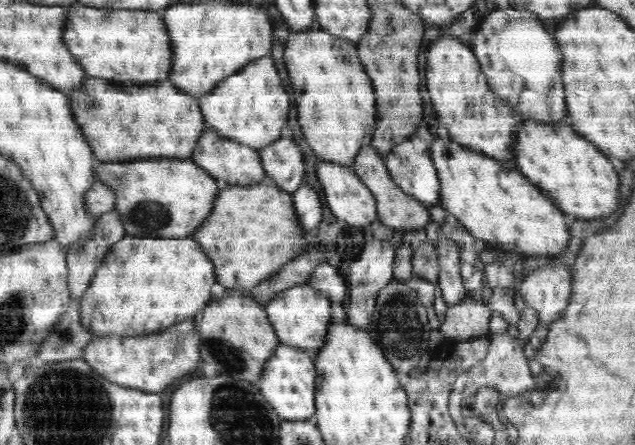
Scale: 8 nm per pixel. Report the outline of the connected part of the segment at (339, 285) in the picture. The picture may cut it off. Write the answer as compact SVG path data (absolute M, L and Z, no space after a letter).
M329 262L317 264L311 277L306 281L313 289L319 291L327 291L327 295L331 295L331 299L335 299L335 321L339 323L339 319L345 319L347 312L341 306L345 299L345 291L347 291L347 281L345 273L339 275L337 269Z

